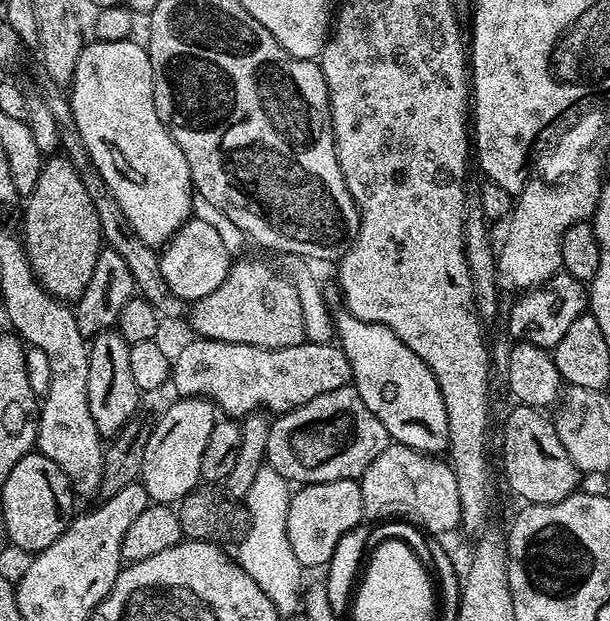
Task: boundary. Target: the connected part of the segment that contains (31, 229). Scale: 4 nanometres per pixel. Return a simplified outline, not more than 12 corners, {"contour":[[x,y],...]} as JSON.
{"contour":[[63,154],[26,198],[22,239],[58,300],[86,290],[98,210]]}

